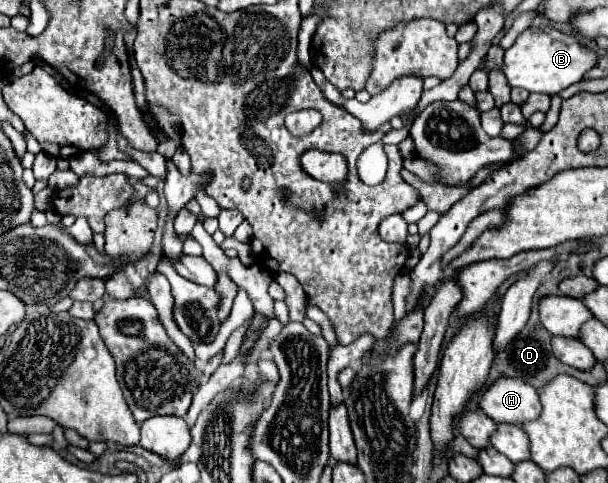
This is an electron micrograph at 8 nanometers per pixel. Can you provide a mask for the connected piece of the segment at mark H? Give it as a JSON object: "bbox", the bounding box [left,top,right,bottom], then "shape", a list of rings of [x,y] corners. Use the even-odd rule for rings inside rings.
{"bbox":[479,376,541,424],"shape":[[[505,376],[479,392],[479,406],[491,420],[509,424],[523,424],[541,414],[537,390]]]}

